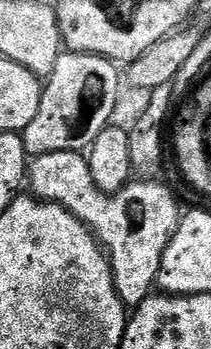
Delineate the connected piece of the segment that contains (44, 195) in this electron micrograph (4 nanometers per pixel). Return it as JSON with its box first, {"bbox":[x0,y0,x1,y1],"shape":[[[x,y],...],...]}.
{"bbox":[27,151,183,306],"shape":[[[51,151],[47,155],[32,158],[27,165],[27,185],[33,188],[30,190],[37,200],[61,205],[97,238],[113,269],[115,291],[125,306],[141,305],[154,292],[159,267],[163,263],[163,251],[167,251],[167,243],[171,243],[183,216],[182,210],[177,210],[177,201],[167,186],[160,185],[157,179],[133,179],[118,193],[103,193],[99,187],[95,187],[95,179],[91,179],[88,160],[80,152],[71,151]]]}

